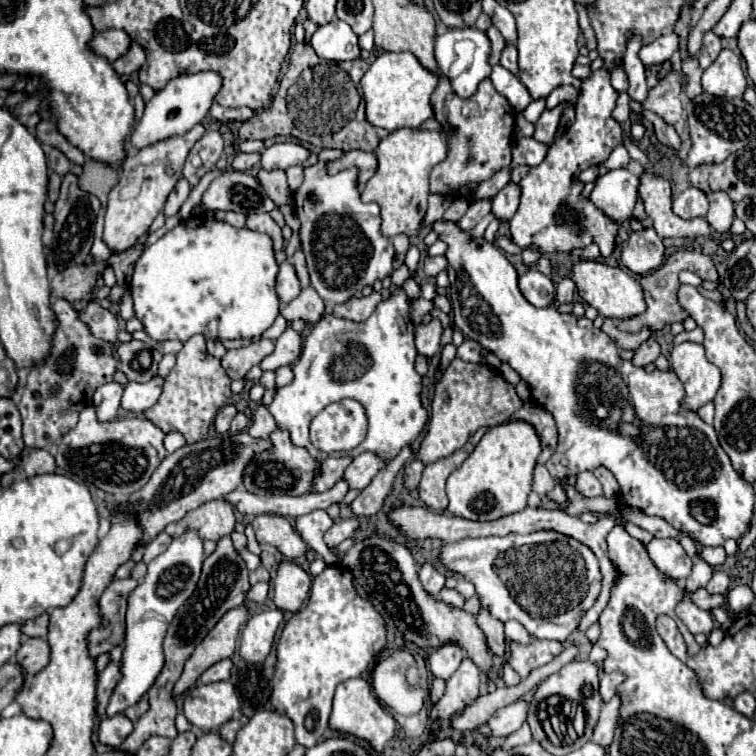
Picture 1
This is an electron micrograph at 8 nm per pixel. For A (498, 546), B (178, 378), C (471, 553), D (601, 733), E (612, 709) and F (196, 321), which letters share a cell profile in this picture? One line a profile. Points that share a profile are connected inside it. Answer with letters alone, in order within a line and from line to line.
A C
B
D E
F

